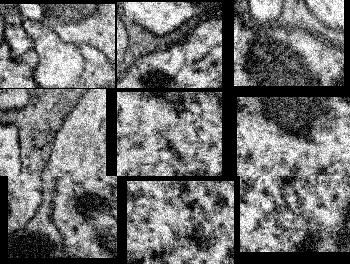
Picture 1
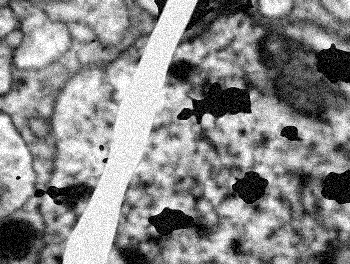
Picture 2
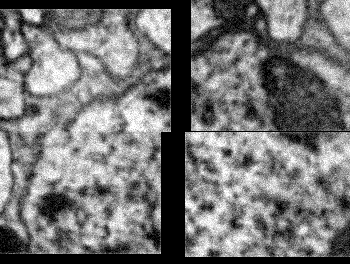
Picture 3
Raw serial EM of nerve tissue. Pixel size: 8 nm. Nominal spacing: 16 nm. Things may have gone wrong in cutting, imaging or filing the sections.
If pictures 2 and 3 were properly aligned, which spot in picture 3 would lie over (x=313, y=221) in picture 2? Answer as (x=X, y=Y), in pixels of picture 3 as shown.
(x=285, y=241)

